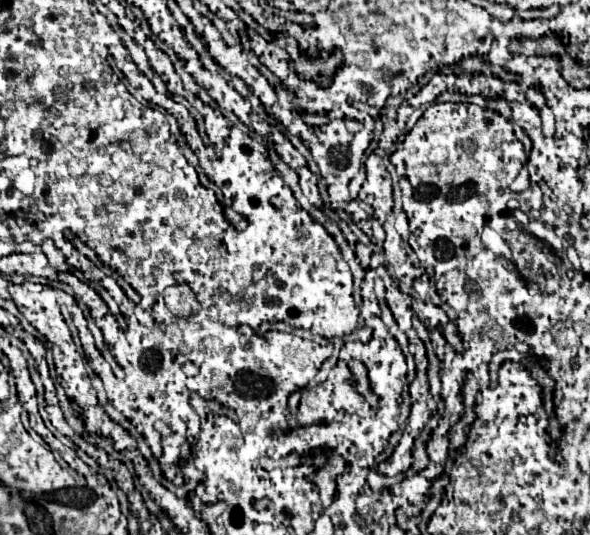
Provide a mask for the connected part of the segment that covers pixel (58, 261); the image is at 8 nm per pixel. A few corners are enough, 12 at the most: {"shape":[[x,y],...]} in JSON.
{"shape":[[45,239],[41,247],[57,271],[71,270],[84,281],[82,272],[66,262],[66,257],[51,239]]}

